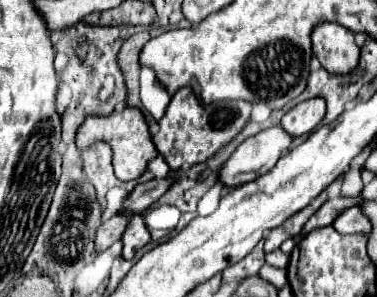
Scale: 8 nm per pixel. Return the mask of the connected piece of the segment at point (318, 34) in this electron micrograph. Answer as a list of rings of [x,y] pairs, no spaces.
[[[319,23],[313,33],[313,55],[331,73],[351,71],[359,63],[359,47],[355,33],[337,23]]]

